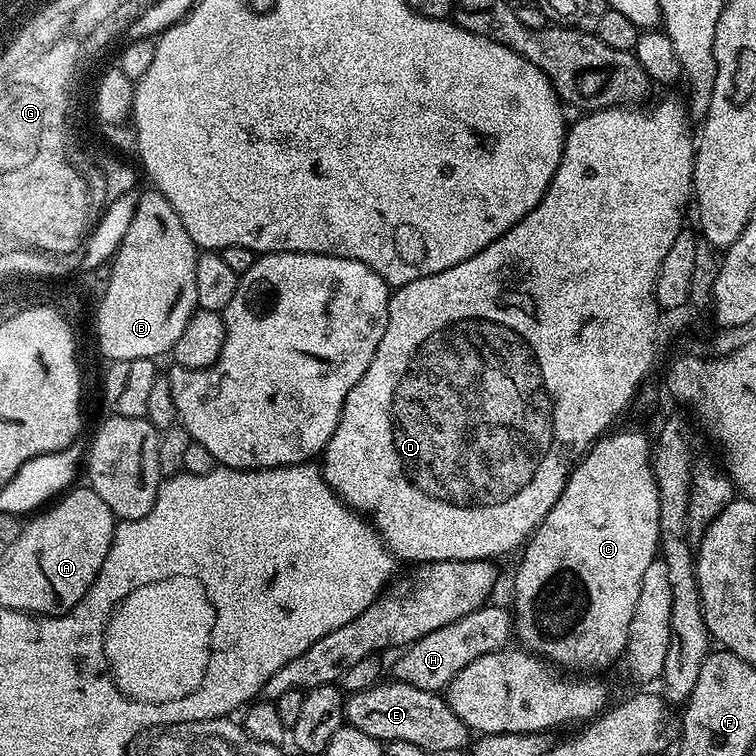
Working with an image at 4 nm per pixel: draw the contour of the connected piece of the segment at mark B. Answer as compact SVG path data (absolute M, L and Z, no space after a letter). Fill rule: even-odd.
M146 190L140 192L138 198L138 206L134 210L134 219L130 221L130 230L126 230L126 238L122 238L120 248L116 251L115 256L110 261L112 273L110 274L110 282L106 288L103 297L98 300L100 309L96 312L96 340L100 343L100 352L104 356L108 356L109 361L113 360L129 360L130 358L160 358L160 355L171 353L174 342L178 342L178 337L182 335L182 329L186 327L186 322L190 318L190 314L196 311L196 291L194 290L194 266L196 265L196 257L198 249L196 243L190 238L190 234L186 234L186 226L182 226L182 218L178 218L178 210L174 210L174 206L170 206L170 202L160 192L155 190Z

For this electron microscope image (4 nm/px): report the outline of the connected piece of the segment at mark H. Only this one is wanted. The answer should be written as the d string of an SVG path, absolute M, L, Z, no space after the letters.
M485 606L458 618L458 622L450 622L450 626L442 626L438 630L430 630L413 644L407 645L399 653L396 660L395 679L412 684L418 690L439 693L447 689L448 683L462 671L474 658L482 654L498 652L509 647L514 636L514 616L507 607L492 608Z

